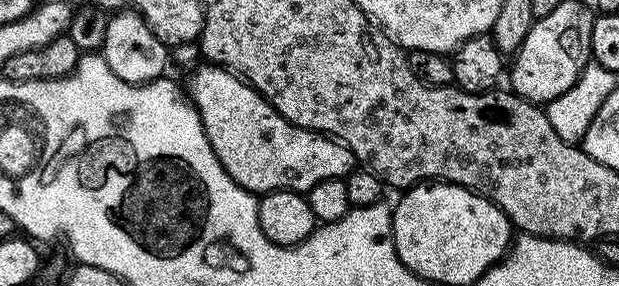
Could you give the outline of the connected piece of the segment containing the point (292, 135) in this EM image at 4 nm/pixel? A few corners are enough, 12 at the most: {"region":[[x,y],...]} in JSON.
{"region":[[204,62],[186,92],[226,174],[307,194],[357,167],[248,81]]}

